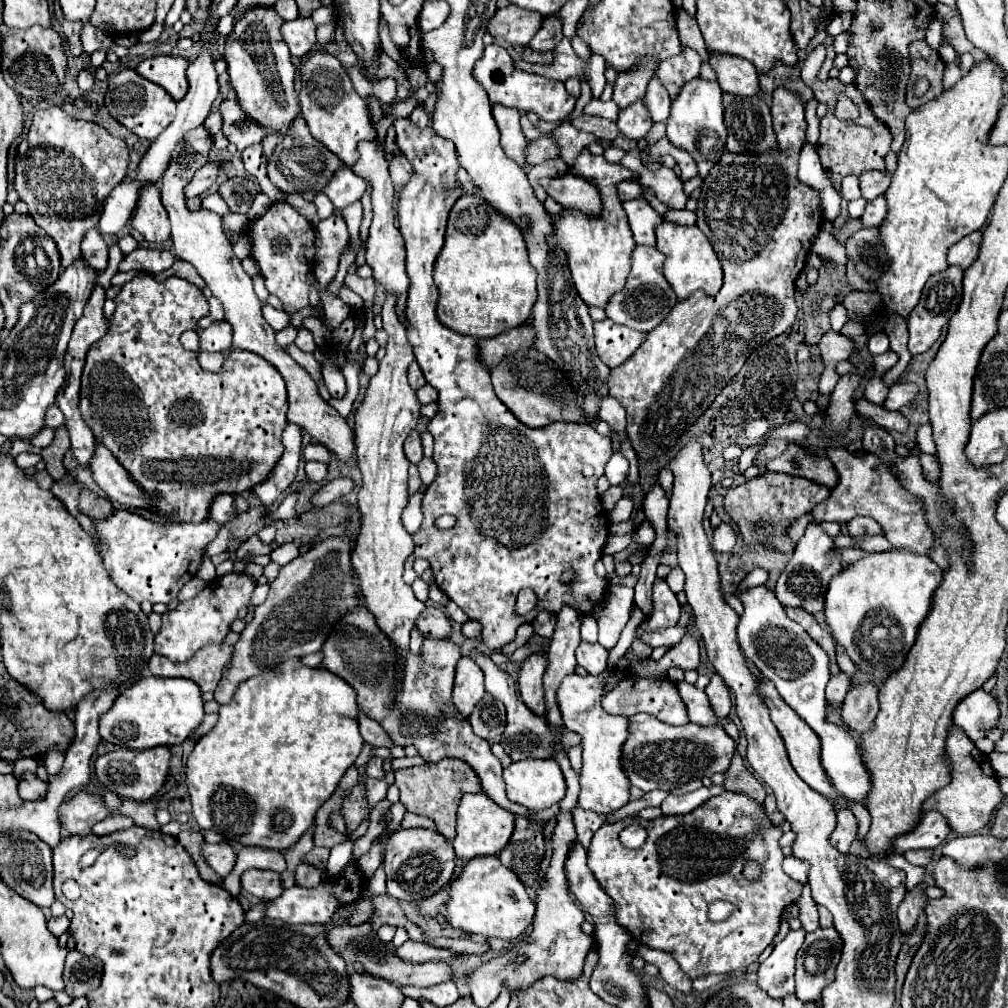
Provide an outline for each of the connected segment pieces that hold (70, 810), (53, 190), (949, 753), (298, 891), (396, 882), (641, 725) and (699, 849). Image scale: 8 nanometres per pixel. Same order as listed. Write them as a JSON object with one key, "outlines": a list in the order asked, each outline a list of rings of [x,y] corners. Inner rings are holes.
{"outlines":[[[[84,789],[76,791],[68,801],[64,801],[58,813],[62,825],[72,835],[88,835],[94,823],[110,815],[110,811],[102,803],[102,797],[86,793]]],[[[48,107],[34,113],[30,131],[26,139],[20,141],[16,149],[16,179],[14,187],[20,195],[20,199],[28,205],[30,217],[38,227],[42,227],[58,245],[62,267],[76,263],[80,259],[80,241],[84,233],[98,225],[102,207],[110,191],[124,179],[128,169],[128,147],[122,139],[110,135],[104,127],[80,121],[68,115],[62,107]]],[[[952,723],[948,727],[948,737],[946,737],[946,757],[950,759],[950,783],[942,789],[938,789],[936,793],[932,793],[924,805],[922,805],[922,813],[926,811],[940,811],[950,829],[958,835],[972,835],[978,833],[984,825],[988,825],[992,811],[1002,803],[1004,795],[998,787],[998,779],[996,773],[992,771],[988,759],[984,761],[984,755],[976,749],[976,745],[966,737],[966,733],[962,733],[962,729]]],[[[348,863],[342,871],[342,881],[336,881],[332,885],[318,885],[316,889],[304,889],[304,887],[290,887],[282,893],[282,897],[264,903],[264,917],[266,919],[282,919],[288,925],[298,925],[298,923],[328,923],[332,913],[336,911],[338,905],[342,903],[352,903],[360,897],[362,893],[362,877],[358,873],[356,863]]],[[[398,829],[388,841],[384,857],[388,893],[400,901],[420,903],[450,883],[454,865],[456,855],[444,835],[430,829]]],[[[638,713],[628,717],[630,729],[628,739],[622,745],[622,767],[628,781],[642,791],[662,789],[672,791],[688,781],[712,777],[714,773],[724,773],[730,765],[730,757],[736,749],[736,741],[726,735],[722,727],[702,727],[686,723],[674,727],[658,721],[652,715]]],[[[726,791],[718,797],[710,797],[704,805],[686,815],[662,815],[652,821],[628,817],[618,823],[602,825],[592,837],[588,849],[588,867],[602,889],[614,901],[616,923],[624,927],[638,943],[650,949],[670,951],[680,969],[690,979],[698,979],[710,973],[732,973],[758,961],[760,953],[772,943],[774,935],[778,933],[784,909],[798,901],[802,893],[802,883],[790,879],[782,871],[784,855],[778,845],[780,837],[782,831],[770,825],[770,821],[762,813],[760,803],[748,799],[746,795]],[[630,823],[642,825],[648,833],[644,845],[638,849],[628,849],[618,839],[620,831]],[[748,859],[754,859],[764,867],[764,873],[758,881],[748,881],[742,875],[742,867]],[[716,899],[730,901],[734,905],[730,917],[724,921],[712,921],[708,917],[708,905]]]]}

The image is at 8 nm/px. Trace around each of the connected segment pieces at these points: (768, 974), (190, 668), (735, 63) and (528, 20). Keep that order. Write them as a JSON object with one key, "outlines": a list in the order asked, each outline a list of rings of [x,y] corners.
{"outlines":[[[[798,929],[798,931],[790,931],[786,935],[786,939],[782,943],[778,943],[772,953],[760,963],[760,969],[758,969],[758,987],[768,993],[770,997],[774,999],[784,999],[786,995],[794,995],[794,959],[796,959],[796,953],[798,949],[802,947],[802,941],[804,941],[804,929]]],[[[208,645],[208,647],[202,647],[194,655],[194,659],[186,663],[172,663],[166,657],[154,655],[150,659],[148,669],[152,671],[152,675],[160,675],[160,677],[186,677],[196,681],[202,691],[214,691],[232,655],[234,655],[234,647]]],[[[710,57],[710,65],[718,75],[718,85],[734,95],[754,97],[760,91],[760,81],[754,65],[740,57]]],[[[508,5],[504,9],[498,9],[498,13],[490,19],[488,33],[512,45],[526,47],[526,43],[538,33],[542,23],[544,17],[540,13],[530,13],[522,7]]]]}

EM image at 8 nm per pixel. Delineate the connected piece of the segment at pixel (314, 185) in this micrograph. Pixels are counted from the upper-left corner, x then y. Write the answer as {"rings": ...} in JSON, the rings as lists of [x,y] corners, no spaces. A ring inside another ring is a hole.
{"rings":[[[298,117],[298,121],[294,123],[294,129],[290,129],[290,133],[284,137],[284,141],[280,141],[274,149],[274,155],[270,157],[270,163],[268,163],[268,177],[272,183],[276,183],[276,187],[280,187],[284,193],[300,193],[302,199],[306,201],[314,201],[316,193],[320,193],[330,177],[334,177],[334,173],[344,167],[344,163],[334,157],[334,153],[330,153],[320,141],[316,141],[308,127],[306,127],[306,121],[302,117]],[[274,165],[278,169],[278,177],[274,179]]]}

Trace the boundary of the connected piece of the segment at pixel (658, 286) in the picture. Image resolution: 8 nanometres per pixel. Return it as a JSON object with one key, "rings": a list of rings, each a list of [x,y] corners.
{"rings":[[[636,245],[632,253],[632,269],[630,269],[626,287],[620,293],[616,293],[606,305],[606,315],[614,323],[620,323],[638,331],[652,331],[668,317],[672,307],[678,303],[678,299],[674,297],[674,291],[670,289],[670,285],[666,285],[666,279],[662,277],[662,261],[664,257],[662,253],[658,253],[656,247]]]}

